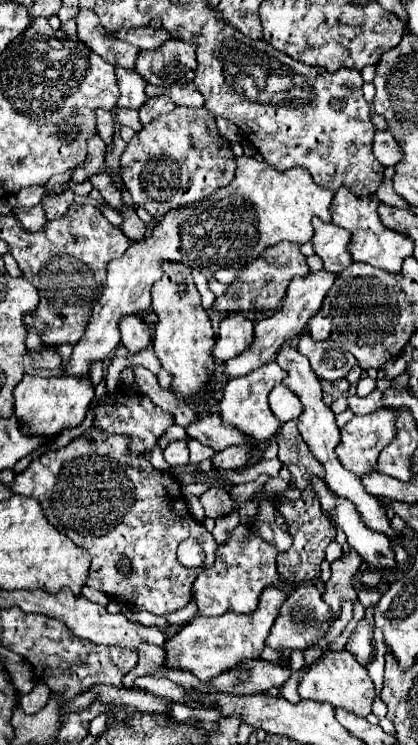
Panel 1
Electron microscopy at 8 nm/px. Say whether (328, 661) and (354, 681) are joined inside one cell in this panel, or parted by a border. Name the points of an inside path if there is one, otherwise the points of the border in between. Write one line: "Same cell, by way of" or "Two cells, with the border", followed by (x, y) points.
Same cell, by way of (338, 675)

